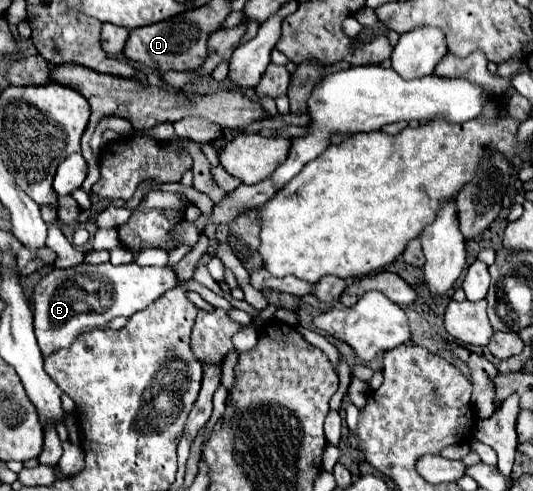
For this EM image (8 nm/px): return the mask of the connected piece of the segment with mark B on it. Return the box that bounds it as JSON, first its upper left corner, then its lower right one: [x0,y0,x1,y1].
[35,261,233,357]

